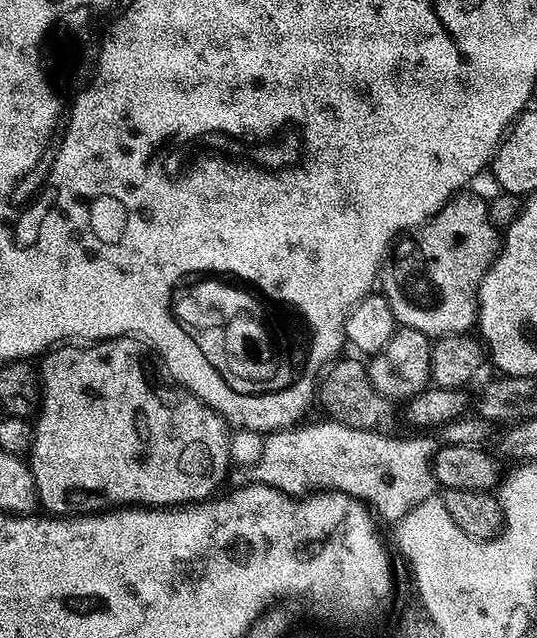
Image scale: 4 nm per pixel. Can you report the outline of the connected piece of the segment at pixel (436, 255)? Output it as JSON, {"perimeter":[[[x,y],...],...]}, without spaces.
{"perimeter":[[[467,192],[454,194],[450,201],[444,203],[441,211],[418,226],[414,234],[415,249],[423,260],[423,277],[427,281],[411,281],[411,241],[407,235],[400,236],[392,244],[377,270],[377,281],[383,298],[389,303],[396,322],[404,329],[416,329],[432,339],[466,334],[470,330],[467,328],[476,324],[479,315],[479,284],[501,248],[501,233],[489,219],[487,201],[475,193]]]}

